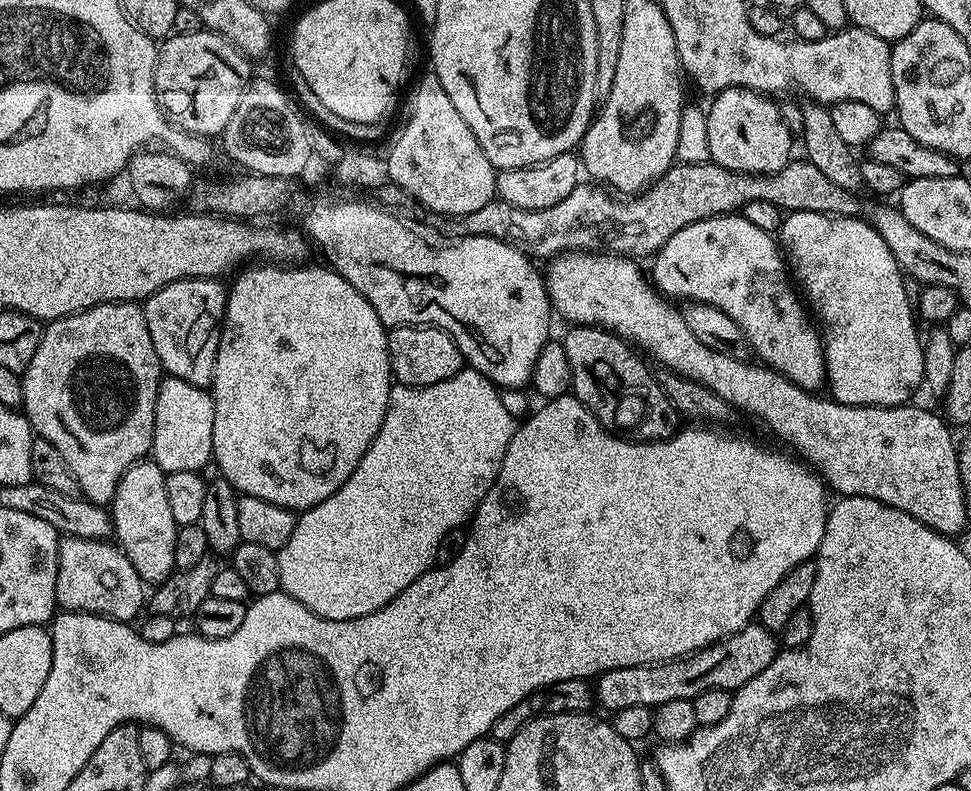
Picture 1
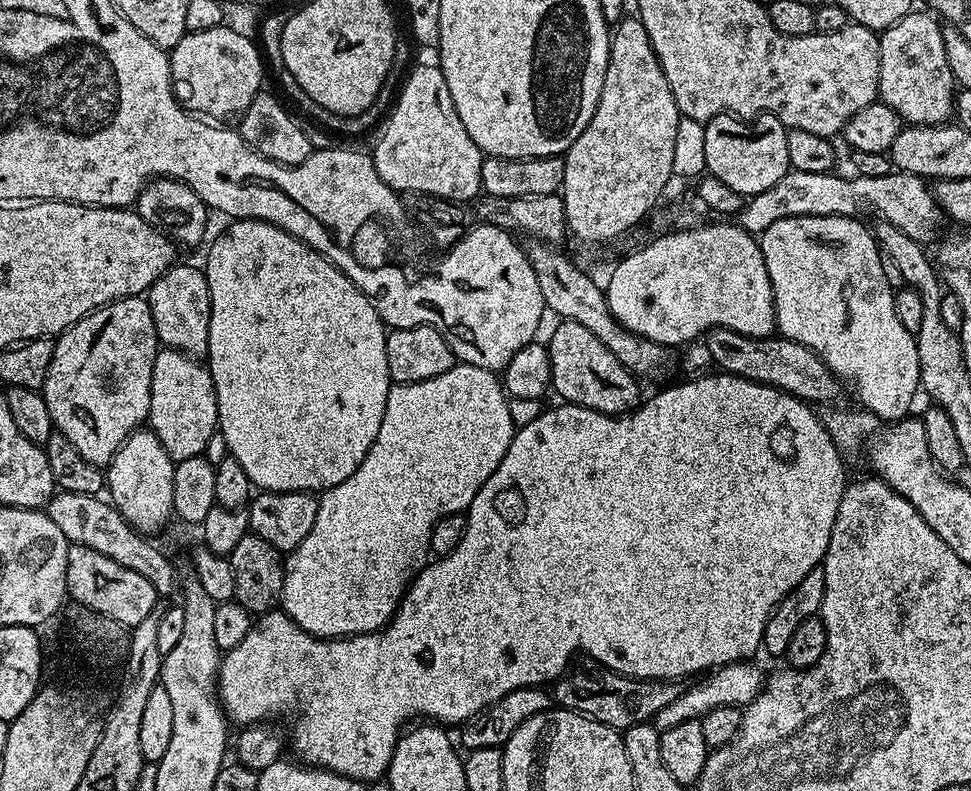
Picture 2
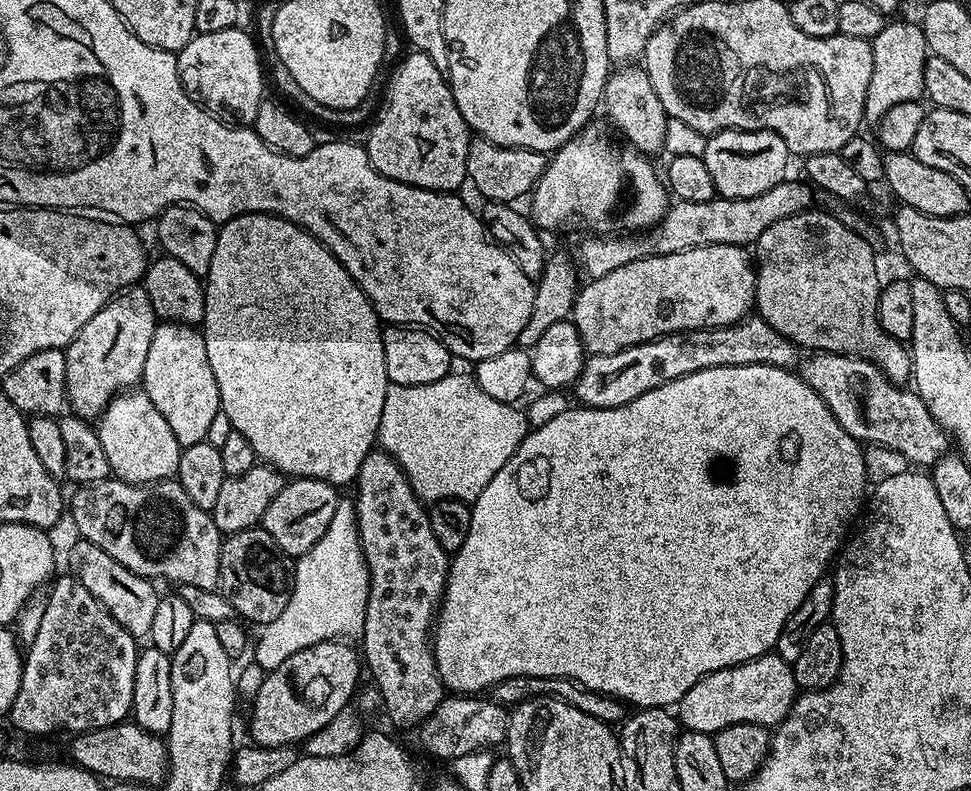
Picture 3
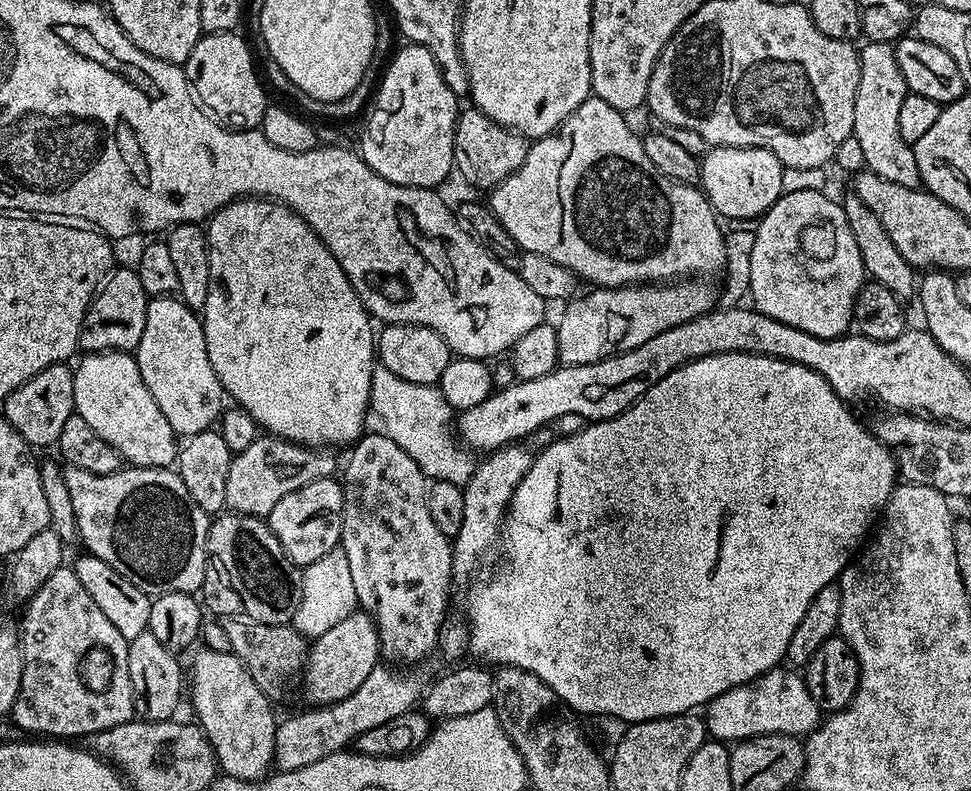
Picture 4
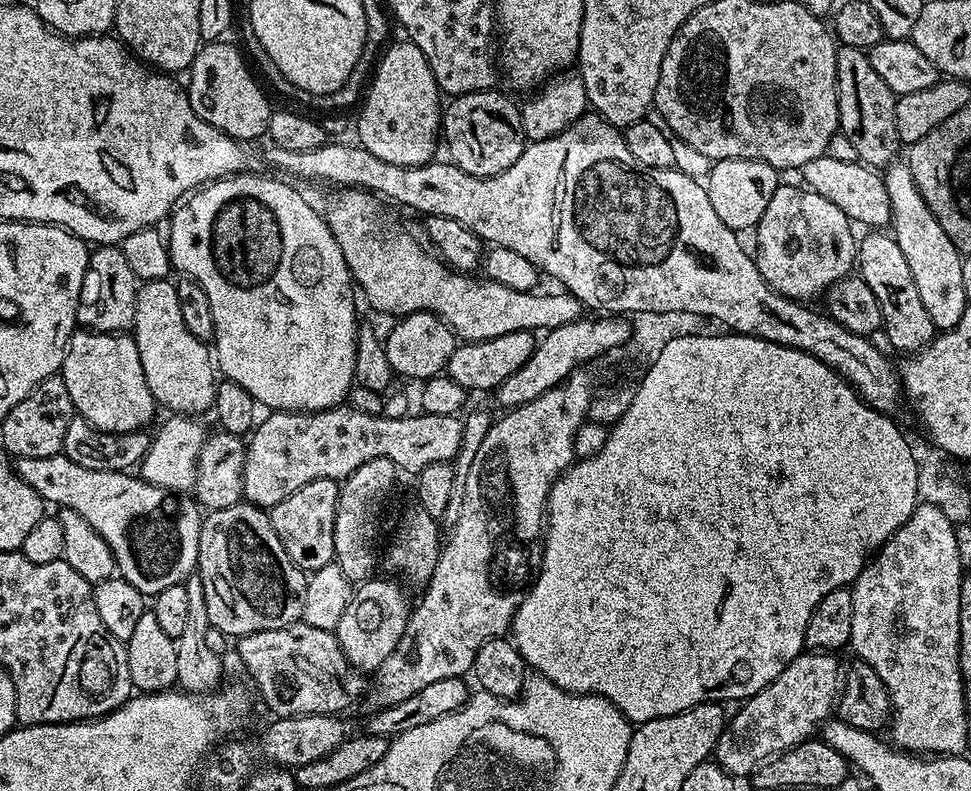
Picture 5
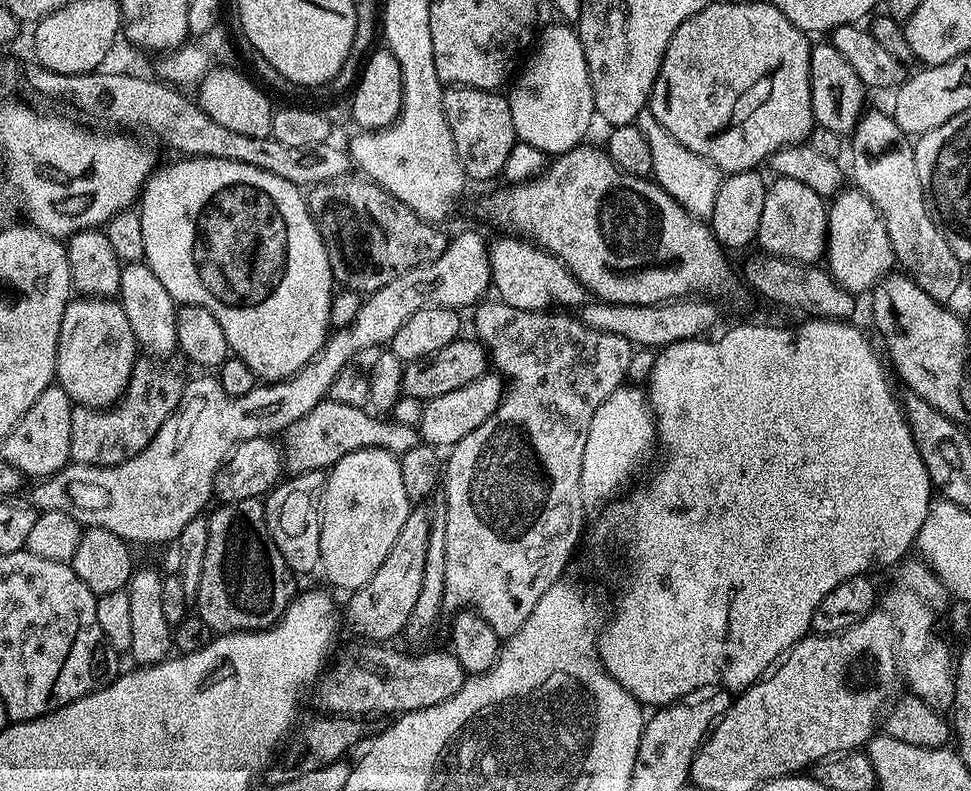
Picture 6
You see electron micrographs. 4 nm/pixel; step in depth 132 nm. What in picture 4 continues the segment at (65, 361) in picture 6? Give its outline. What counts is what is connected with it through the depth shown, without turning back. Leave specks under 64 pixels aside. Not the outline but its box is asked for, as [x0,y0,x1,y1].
[74,352,178,468]

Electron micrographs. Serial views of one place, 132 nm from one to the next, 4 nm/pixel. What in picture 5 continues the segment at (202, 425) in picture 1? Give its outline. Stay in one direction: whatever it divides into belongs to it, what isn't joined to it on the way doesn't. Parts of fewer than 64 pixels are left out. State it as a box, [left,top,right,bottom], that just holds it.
[130,279,218,414]

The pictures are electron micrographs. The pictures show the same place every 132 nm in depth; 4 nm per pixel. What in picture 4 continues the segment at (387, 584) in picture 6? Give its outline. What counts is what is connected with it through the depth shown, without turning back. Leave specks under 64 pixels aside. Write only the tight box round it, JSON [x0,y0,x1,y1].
[302,610,382,706]

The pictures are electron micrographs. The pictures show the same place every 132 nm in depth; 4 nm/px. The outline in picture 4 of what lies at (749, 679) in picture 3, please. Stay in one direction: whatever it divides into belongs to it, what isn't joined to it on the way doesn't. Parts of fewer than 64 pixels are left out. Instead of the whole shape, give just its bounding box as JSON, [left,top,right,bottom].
[702,666,822,742]

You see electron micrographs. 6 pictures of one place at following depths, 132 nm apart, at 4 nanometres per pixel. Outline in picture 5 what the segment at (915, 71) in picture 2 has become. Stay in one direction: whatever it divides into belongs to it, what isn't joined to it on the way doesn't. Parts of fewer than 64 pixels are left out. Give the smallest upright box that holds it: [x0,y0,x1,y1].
[836,47,902,170]

